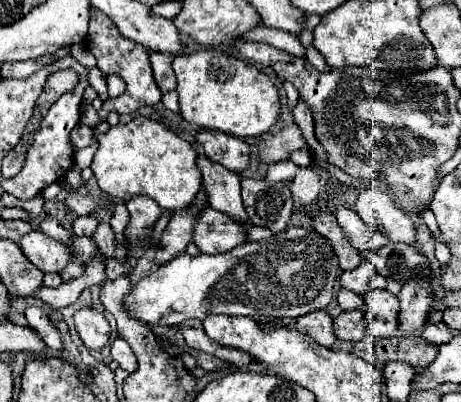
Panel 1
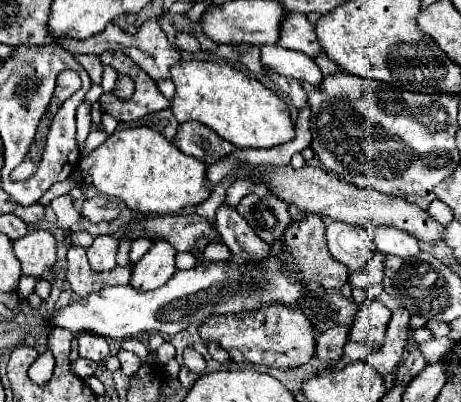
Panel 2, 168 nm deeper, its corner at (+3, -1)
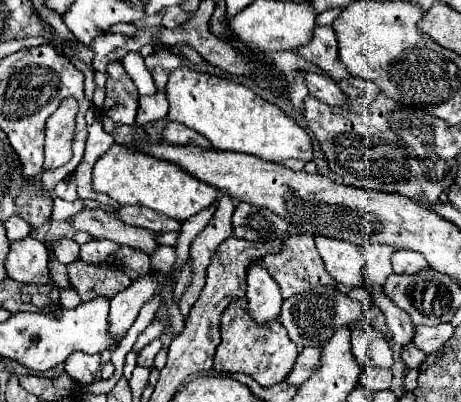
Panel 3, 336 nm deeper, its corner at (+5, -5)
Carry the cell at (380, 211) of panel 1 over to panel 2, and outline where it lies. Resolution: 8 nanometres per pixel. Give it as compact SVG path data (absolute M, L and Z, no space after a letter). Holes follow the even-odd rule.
M377 227L375 245L379 251L383 251L387 255L397 255L401 259L411 259L421 251L421 247L413 235L401 231L401 229L395 229L395 227Z

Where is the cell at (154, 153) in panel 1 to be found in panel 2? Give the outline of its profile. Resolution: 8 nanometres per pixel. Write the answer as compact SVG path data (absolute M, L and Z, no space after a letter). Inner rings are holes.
M133 127L113 133L91 155L83 155L79 159L79 167L83 173L91 175L91 183L99 193L121 199L129 209L145 215L175 215L179 209L199 205L211 195L211 185L205 179L207 165L179 151L151 127Z

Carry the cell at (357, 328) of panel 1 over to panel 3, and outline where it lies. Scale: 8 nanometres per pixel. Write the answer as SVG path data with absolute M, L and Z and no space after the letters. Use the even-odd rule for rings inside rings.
M305 347L299 353L299 359L291 371L291 375L287 377L287 383L291 385L303 385L311 373L315 373L319 369L321 363L321 347Z

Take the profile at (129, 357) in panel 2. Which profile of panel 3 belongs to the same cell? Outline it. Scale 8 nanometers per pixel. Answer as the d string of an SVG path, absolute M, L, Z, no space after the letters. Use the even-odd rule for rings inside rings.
M155 339L155 341L151 341L149 345L145 345L141 351L139 351L139 355L137 355L137 365L141 365L141 367L153 367L153 359L155 359L155 355L157 355L157 351L163 347L163 343L161 343L161 339Z

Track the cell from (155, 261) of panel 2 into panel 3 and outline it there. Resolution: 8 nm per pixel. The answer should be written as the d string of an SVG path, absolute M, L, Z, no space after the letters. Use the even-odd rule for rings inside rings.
M145 273L111 299L109 327L117 339L121 339L127 333L127 329L137 319L141 307L155 295L157 287L159 287L157 273Z

